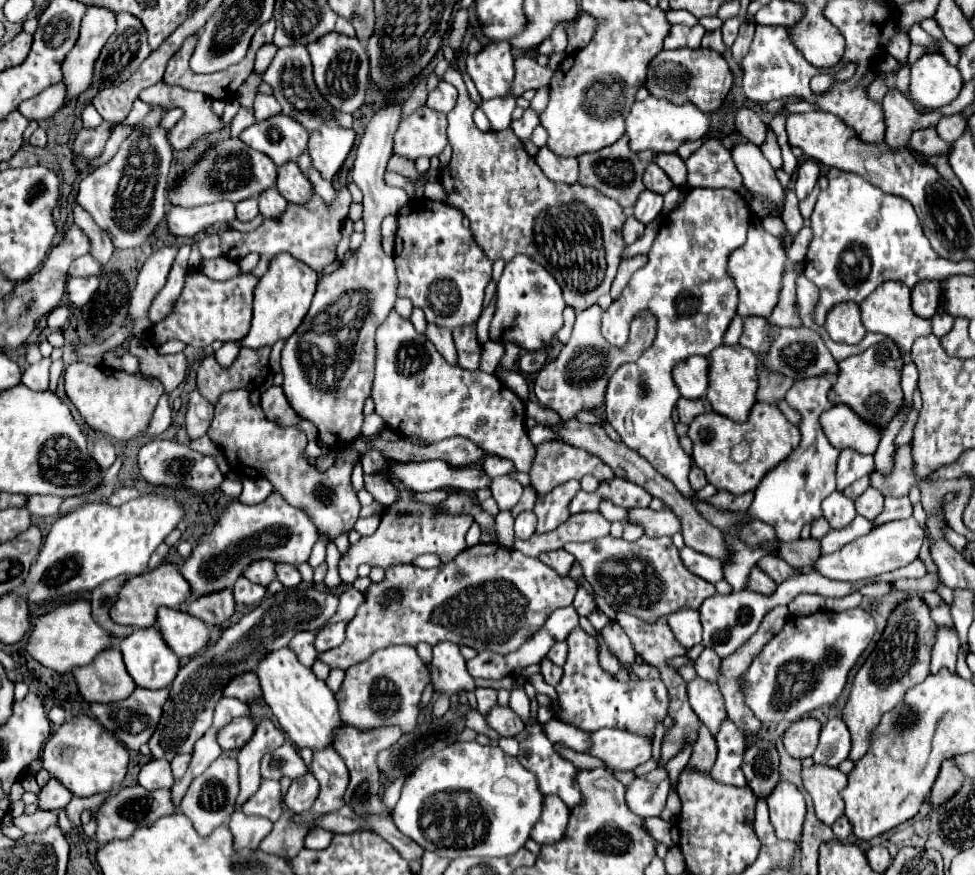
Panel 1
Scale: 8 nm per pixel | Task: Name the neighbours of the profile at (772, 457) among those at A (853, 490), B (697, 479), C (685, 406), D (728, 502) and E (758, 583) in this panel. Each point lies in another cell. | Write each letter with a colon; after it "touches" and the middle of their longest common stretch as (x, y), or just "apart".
A: apart
B: touches (703, 472)
C: touches (699, 414)
D: touches (733, 494)
E: apart

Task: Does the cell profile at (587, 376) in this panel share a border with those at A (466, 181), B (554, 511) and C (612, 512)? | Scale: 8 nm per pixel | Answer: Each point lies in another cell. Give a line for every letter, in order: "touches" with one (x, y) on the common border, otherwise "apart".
A: touches (585, 308)
B: apart
C: apart

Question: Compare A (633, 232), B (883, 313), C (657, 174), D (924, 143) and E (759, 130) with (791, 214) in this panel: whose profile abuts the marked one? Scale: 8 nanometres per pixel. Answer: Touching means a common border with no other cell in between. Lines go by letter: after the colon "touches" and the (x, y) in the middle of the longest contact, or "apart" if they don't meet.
A: apart
B: apart
C: apart
D: apart
E: apart

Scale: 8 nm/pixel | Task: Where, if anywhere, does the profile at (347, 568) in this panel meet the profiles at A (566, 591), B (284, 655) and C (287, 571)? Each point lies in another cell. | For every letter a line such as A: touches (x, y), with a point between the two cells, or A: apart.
A: touches (398, 564)
B: apart
C: apart

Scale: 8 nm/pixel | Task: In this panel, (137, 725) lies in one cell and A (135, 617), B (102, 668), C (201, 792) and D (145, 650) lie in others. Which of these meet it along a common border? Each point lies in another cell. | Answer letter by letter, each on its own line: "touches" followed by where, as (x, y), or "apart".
A: apart
B: touches (114, 701)
C: apart
D: touches (152, 688)

